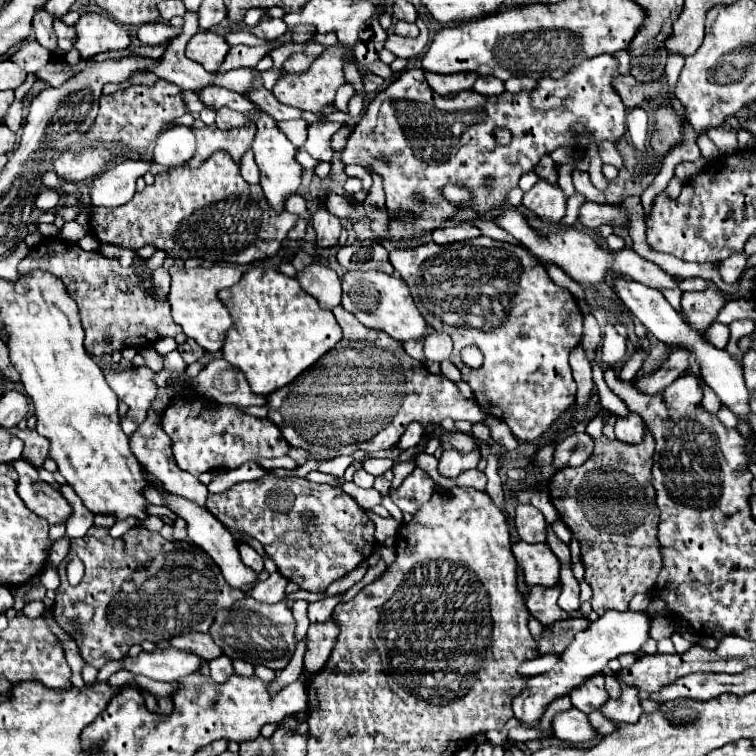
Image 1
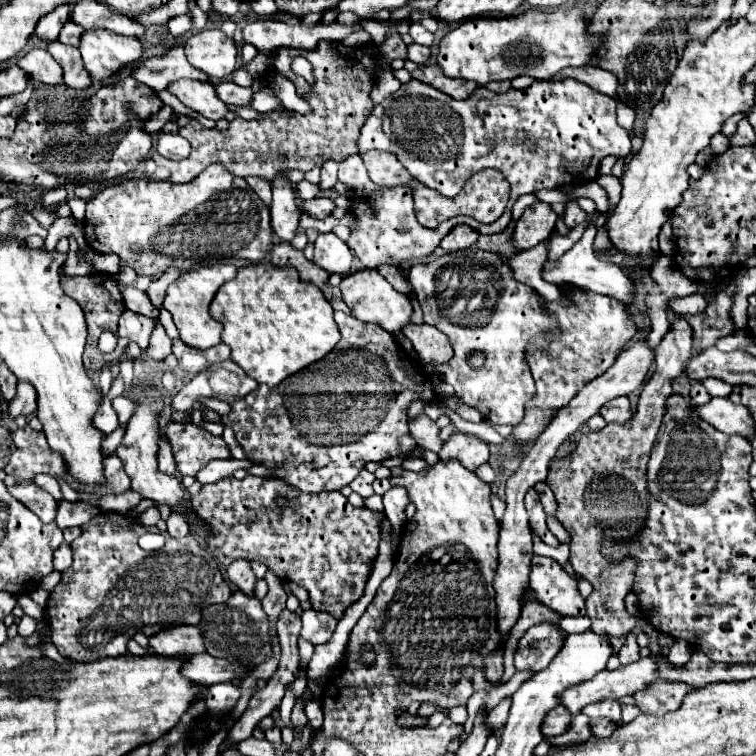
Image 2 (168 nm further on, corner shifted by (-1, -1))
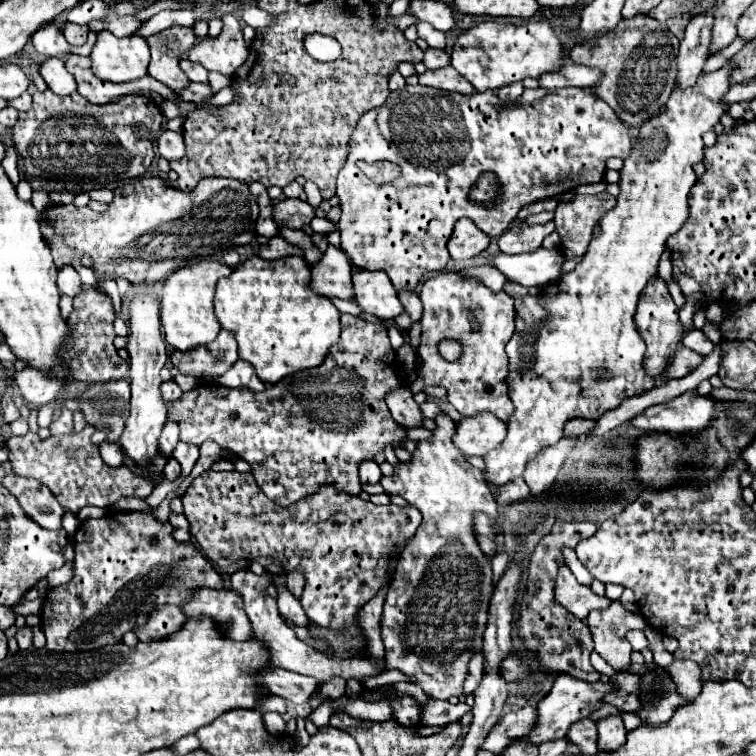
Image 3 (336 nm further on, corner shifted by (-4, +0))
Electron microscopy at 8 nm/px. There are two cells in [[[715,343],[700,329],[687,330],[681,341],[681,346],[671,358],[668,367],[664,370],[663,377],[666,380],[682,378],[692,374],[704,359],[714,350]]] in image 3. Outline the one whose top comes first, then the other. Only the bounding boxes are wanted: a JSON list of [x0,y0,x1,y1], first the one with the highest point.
[[681,328,715,358],[663,346,704,380]]

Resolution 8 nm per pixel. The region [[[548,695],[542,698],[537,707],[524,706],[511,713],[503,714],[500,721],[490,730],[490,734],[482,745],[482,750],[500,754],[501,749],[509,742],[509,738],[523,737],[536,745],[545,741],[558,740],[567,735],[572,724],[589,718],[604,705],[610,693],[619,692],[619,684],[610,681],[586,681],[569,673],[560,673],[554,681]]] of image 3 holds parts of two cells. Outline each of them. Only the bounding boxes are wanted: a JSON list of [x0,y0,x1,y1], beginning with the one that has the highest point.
[[526,673,619,745],[482,706,539,754]]

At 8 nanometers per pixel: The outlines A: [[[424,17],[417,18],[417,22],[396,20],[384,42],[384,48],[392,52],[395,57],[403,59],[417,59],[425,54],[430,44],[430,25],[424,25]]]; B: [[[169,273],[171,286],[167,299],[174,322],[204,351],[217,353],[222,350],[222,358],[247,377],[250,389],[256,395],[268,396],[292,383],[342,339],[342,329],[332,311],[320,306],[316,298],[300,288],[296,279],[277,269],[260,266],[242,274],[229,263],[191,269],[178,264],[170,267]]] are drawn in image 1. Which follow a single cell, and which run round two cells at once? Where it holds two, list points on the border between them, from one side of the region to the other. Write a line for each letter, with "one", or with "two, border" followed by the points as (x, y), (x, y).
A: two, border (416, 23), (418, 33), (412, 37), (396, 34), (391, 31)
B: two, border (242, 274), (239, 281), (225, 287), (217, 295), (232, 320), (225, 334), (222, 349)

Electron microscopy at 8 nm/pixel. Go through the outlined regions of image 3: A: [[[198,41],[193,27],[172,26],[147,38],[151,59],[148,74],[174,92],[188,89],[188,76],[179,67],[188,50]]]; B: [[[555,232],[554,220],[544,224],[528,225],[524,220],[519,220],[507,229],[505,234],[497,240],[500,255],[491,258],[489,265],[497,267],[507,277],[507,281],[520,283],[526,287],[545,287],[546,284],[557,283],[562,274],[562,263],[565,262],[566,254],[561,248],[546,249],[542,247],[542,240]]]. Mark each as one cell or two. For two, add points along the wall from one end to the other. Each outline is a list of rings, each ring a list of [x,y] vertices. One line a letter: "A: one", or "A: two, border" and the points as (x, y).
A: one
B: two, border (540, 247), (532, 252), (513, 254), (501, 252)

